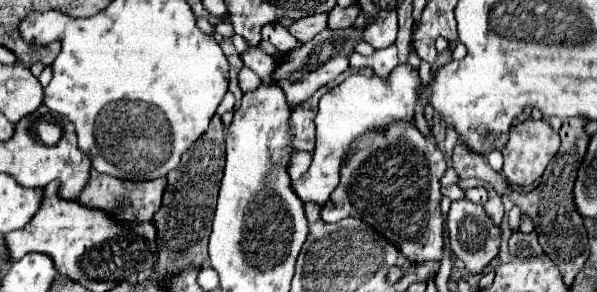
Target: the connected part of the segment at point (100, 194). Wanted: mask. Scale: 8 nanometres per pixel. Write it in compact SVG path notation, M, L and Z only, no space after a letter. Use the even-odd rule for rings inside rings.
M91 169L89 185L83 189L83 193L81 193L81 197L77 197L77 201L81 201L83 205L91 205L95 209L109 211L113 217L123 219L123 221L135 221L135 219L149 221L161 207L165 185L167 185L165 177L153 179L153 181L127 181L127 179L117 179L111 175L101 175L95 169Z

